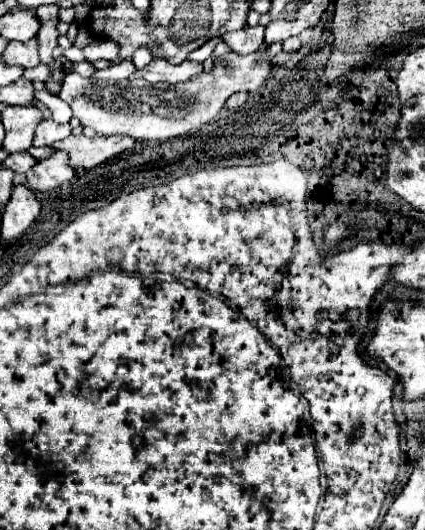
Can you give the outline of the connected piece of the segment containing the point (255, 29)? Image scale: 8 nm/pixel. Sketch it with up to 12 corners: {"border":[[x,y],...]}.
{"border":[[263,26],[223,34],[237,54],[253,54],[263,44]]}

